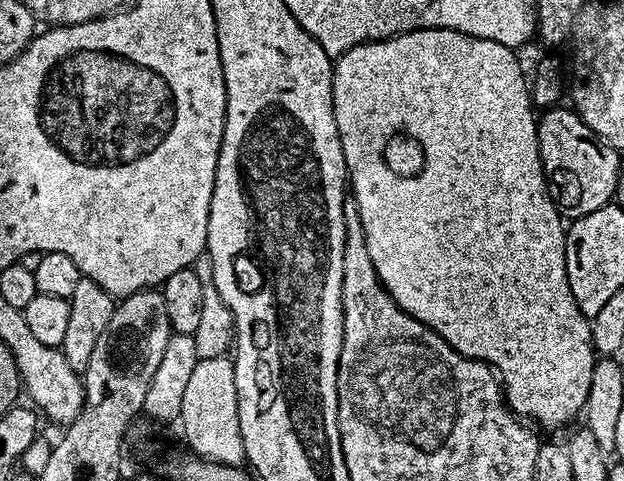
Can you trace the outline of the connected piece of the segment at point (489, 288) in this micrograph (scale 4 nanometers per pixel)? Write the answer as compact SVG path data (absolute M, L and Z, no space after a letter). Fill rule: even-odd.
M427 27L395 35L393 39L376 39L342 53L335 60L332 104L342 153L348 166L350 191L356 194L354 202L366 233L370 261L374 261L374 269L390 297L394 297L396 304L410 313L410 317L434 329L434 333L441 335L458 353L468 359L479 359L493 368L504 388L508 408L515 415L528 421L537 419L544 427L564 427L584 410L598 356L592 345L592 323L580 312L570 293L564 256L566 223L548 191L548 180L544 178L544 162L536 132L538 115L534 110L529 80L526 75L524 79L524 71L516 55L519 54L513 48L498 45L498 41L470 37L449 27Z

